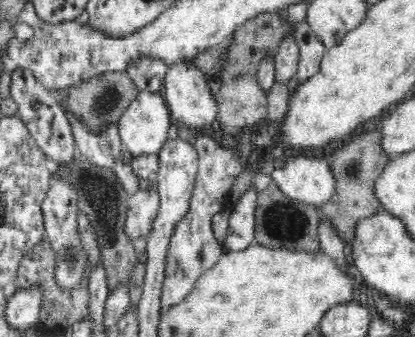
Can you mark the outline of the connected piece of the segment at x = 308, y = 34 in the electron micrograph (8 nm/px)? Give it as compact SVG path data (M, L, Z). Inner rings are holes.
M307 17L296 21L294 26L294 38L300 51L296 73L297 83L305 85L309 79L313 79L321 71L321 63L323 63L327 48L317 39Z

